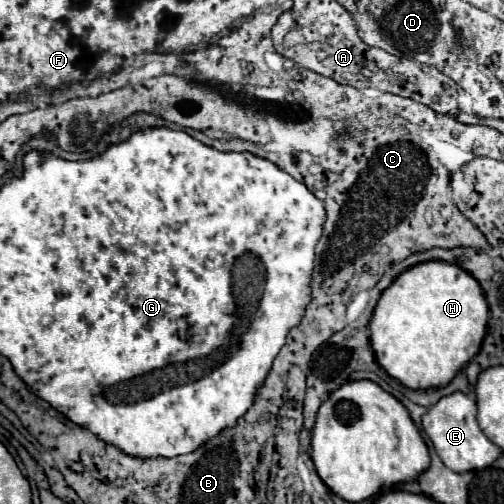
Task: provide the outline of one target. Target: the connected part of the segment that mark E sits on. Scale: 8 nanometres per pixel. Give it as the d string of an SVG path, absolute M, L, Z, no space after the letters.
M454 392L450 396L440 398L438 404L432 406L424 414L422 426L424 426L424 432L428 434L428 438L432 440L436 454L454 472L470 472L470 470L488 468L500 456L500 448L496 444L492 444L478 426L474 398L470 398L462 392Z

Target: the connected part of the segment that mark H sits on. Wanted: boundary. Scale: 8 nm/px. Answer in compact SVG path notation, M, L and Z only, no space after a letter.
M426 262L402 272L390 288L386 288L376 304L374 316L370 320L370 344L376 354L378 364L398 382L412 390L428 390L446 386L460 370L470 362L482 344L488 322L488 304L482 296L482 288L474 276L456 264L446 262Z

